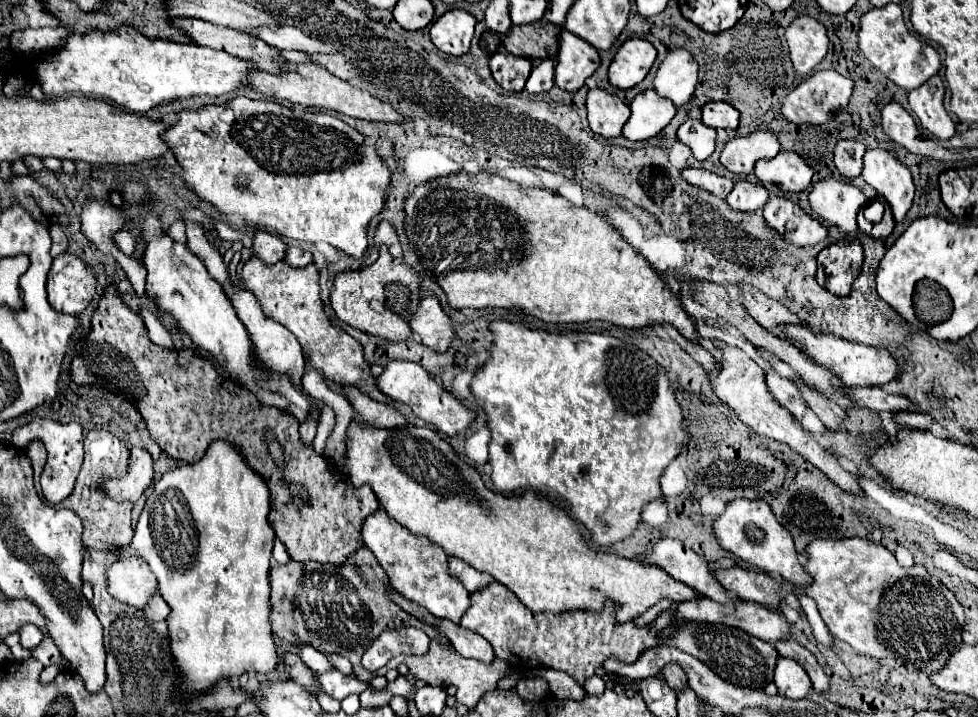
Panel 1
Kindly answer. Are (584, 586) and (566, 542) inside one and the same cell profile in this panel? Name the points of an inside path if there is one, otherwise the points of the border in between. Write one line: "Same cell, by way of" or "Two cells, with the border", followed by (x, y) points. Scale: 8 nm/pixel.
Same cell, by way of (576, 564)

